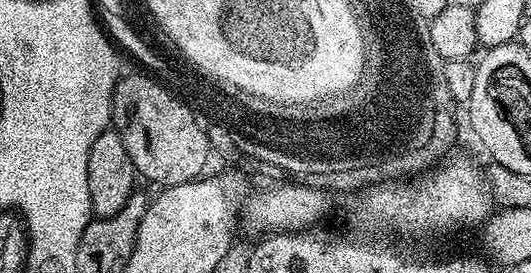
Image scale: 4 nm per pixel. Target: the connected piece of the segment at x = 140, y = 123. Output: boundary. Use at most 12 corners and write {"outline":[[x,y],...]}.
{"outline":[[120,78],[112,124],[136,174],[200,178],[210,141],[158,80]]}

